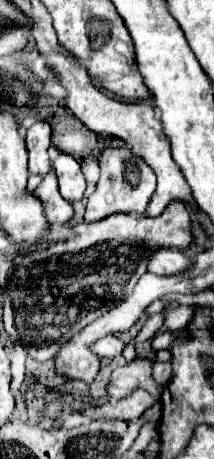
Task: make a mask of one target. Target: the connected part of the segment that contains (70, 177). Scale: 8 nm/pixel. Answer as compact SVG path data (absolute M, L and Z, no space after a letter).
M58 154L52 160L52 166L54 166L56 176L58 176L60 194L70 202L80 200L84 196L84 190L86 190L86 180L84 180L84 174L80 170L80 164L68 154Z

